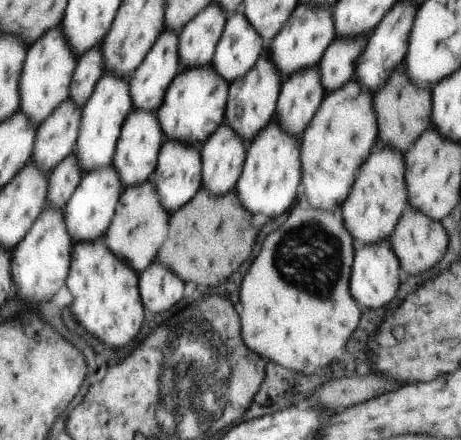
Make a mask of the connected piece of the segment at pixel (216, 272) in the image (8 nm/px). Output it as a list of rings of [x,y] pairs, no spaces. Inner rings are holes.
[[[201,190],[181,212],[171,216],[169,240],[165,240],[157,262],[169,266],[185,282],[213,288],[227,280],[227,276],[247,260],[255,230],[251,228],[251,214],[243,212],[233,192],[221,198],[209,196],[209,192]]]

